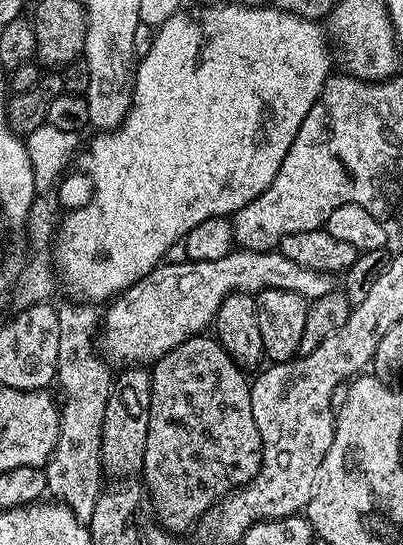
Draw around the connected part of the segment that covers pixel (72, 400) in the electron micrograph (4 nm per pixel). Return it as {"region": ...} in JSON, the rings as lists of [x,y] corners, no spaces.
{"region":[[[67,303],[58,306],[61,325],[59,372],[57,386],[63,392],[59,411],[59,434],[53,455],[45,466],[47,493],[58,504],[69,507],[84,523],[93,519],[97,499],[105,485],[101,463],[101,427],[105,419],[105,403],[111,394],[113,369],[97,348],[101,313],[91,303]]]}

